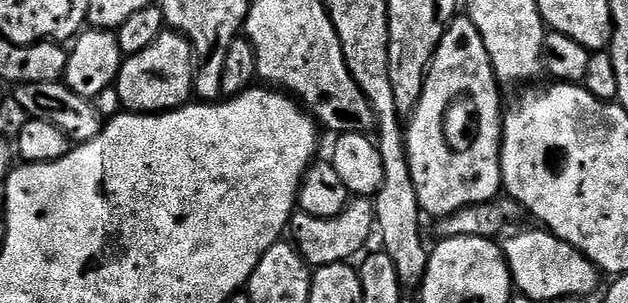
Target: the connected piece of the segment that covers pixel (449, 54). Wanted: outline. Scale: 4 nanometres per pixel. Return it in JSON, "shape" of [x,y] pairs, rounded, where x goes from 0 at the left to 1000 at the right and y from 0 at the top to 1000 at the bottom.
{"shape":[[[728,53],[721,59],[718,79],[713,83],[710,106],[704,119],[697,158],[691,172],[688,208],[682,218],[682,248],[678,251],[678,277],[672,304],[672,330],[666,343],[666,356],[653,380],[651,403],[656,406],[648,406],[646,416],[650,538],[653,541],[653,581],[659,581],[659,634],[666,634],[666,673],[669,677],[670,696],[674,696],[680,716],[683,706],[688,726],[715,719],[718,706],[744,680],[760,680],[768,667],[785,663],[785,657],[798,637],[799,568],[796,564],[796,479],[803,459],[803,376],[799,373],[799,350],[796,363],[796,294],[799,294],[799,284],[783,221],[780,172],[774,172],[774,145],[768,132],[761,92],[755,83],[750,59],[744,53]]]}

